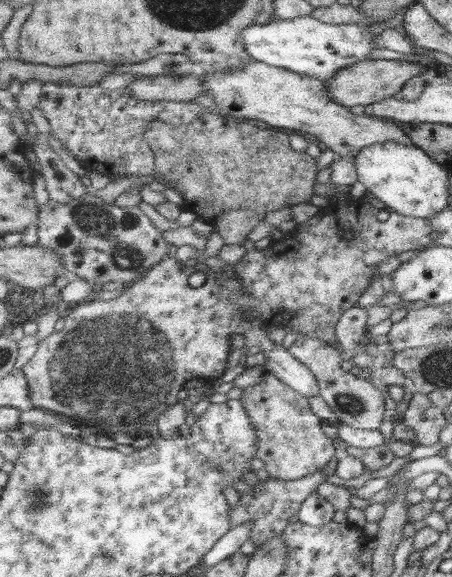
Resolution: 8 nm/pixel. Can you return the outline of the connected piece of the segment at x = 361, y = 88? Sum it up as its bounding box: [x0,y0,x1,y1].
[326,59,425,108]

